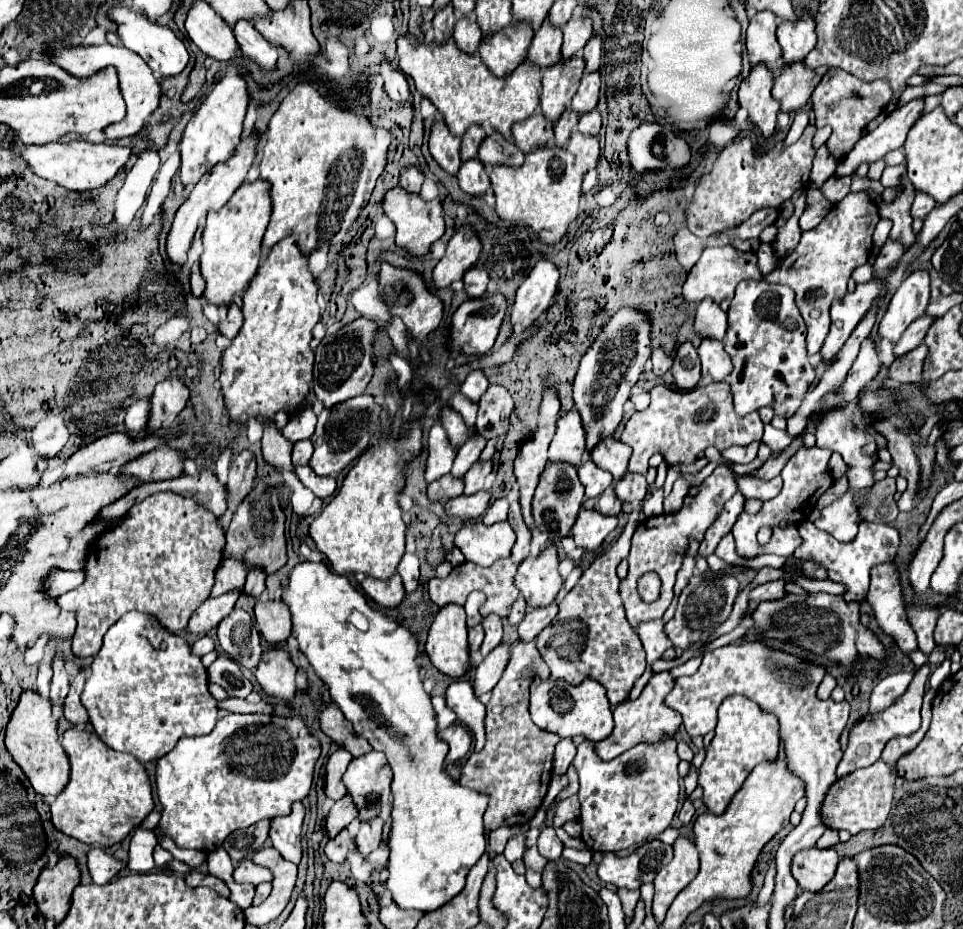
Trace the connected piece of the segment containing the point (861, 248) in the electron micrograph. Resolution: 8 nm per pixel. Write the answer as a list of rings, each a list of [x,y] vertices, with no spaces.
[[[848,193],[840,203],[836,203],[828,211],[828,215],[820,221],[818,227],[802,233],[802,239],[796,245],[796,249],[782,261],[778,261],[778,267],[772,273],[764,275],[766,283],[780,283],[794,289],[796,305],[808,329],[808,355],[818,353],[828,335],[828,311],[832,301],[848,293],[846,285],[852,271],[868,262],[872,251],[872,233],[878,221],[878,207],[874,205],[874,201],[868,199],[866,193]]]

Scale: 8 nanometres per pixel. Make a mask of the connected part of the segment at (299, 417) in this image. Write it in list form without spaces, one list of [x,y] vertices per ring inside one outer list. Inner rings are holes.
[[[304,405],[304,407],[300,407],[298,411],[294,411],[290,415],[290,421],[282,429],[282,435],[290,443],[296,443],[296,441],[302,441],[302,439],[310,439],[312,433],[314,433],[314,425],[316,425],[316,415],[314,415],[310,405]]]

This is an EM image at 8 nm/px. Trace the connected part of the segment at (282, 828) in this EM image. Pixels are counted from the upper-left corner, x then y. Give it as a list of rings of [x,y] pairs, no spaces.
[[[292,803],[290,815],[280,815],[270,821],[270,839],[274,849],[280,851],[280,855],[292,863],[300,863],[302,851],[300,851],[300,827],[304,821],[304,805]]]

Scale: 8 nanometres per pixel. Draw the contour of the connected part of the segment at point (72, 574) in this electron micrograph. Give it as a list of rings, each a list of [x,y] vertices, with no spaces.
[[[52,569],[42,579],[42,585],[44,585],[44,593],[54,599],[54,597],[60,597],[66,591],[78,587],[82,581],[84,581],[84,575],[80,571],[60,571],[60,569]]]

